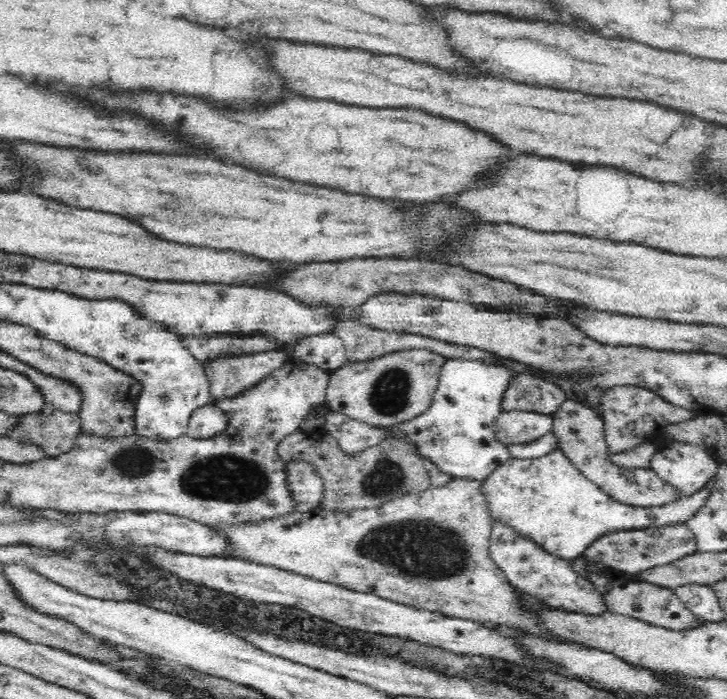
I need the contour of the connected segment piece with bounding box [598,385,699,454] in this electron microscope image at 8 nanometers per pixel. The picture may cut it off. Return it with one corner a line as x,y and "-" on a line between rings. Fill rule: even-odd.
624,385
605,390
598,401
600,401
600,416
604,421
607,449
611,454
629,451
644,443
652,438
650,432
653,428
664,430
666,426
683,423
699,416
697,412
674,406
655,392
639,386

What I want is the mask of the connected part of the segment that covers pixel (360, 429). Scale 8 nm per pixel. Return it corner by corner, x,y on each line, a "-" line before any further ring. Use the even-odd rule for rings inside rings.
334,412
328,414
324,431
330,433
341,449
348,454
356,454
356,452
380,444
389,436
388,428
367,425
342,413

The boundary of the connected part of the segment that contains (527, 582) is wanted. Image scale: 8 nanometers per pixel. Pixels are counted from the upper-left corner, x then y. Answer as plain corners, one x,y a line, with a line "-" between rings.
493,522
493,534
490,537
490,557
494,563
506,574
510,584
536,597
548,607
564,609
564,611
580,614
602,614
606,612
606,605
602,597
594,590
584,577
571,569
568,561
546,553
540,545
519,536
512,528

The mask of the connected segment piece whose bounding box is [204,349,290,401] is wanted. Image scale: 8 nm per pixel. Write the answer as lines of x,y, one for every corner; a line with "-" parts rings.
281,349
240,357
220,357
204,364
210,381
211,400
234,400
260,385
290,356

